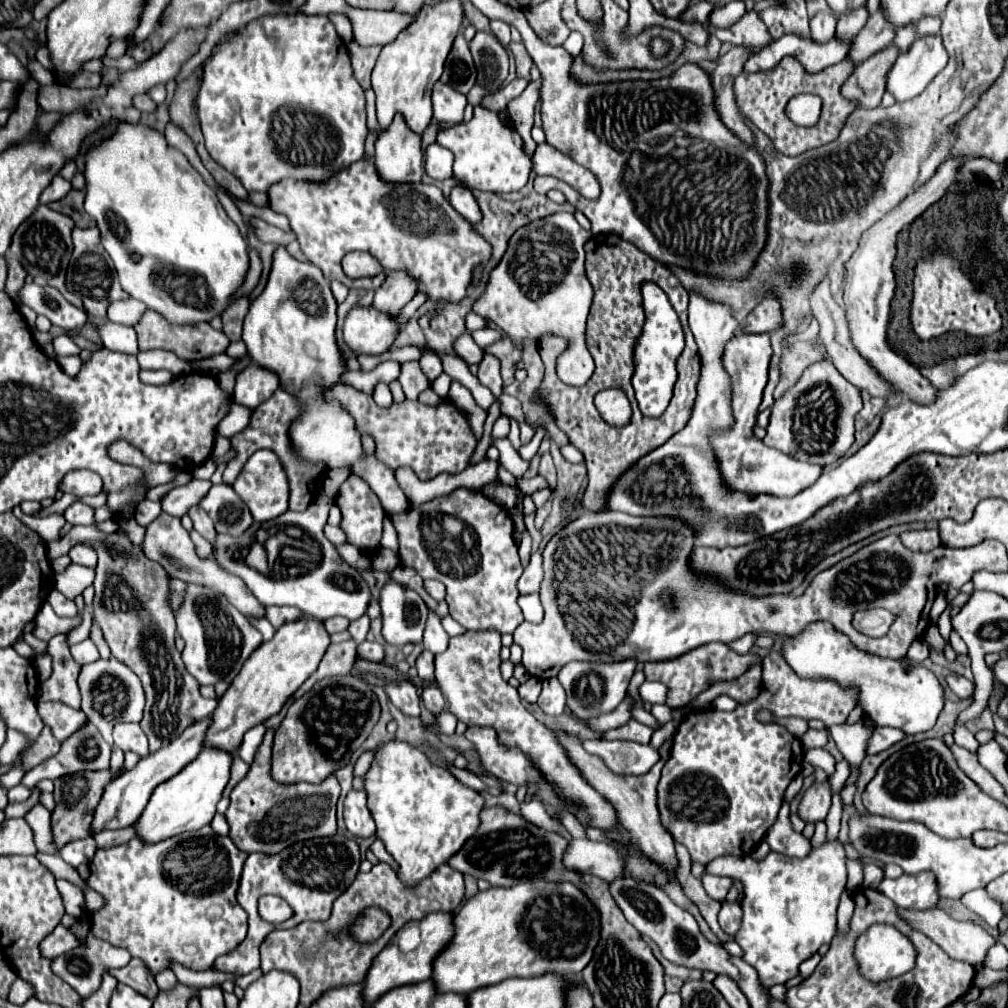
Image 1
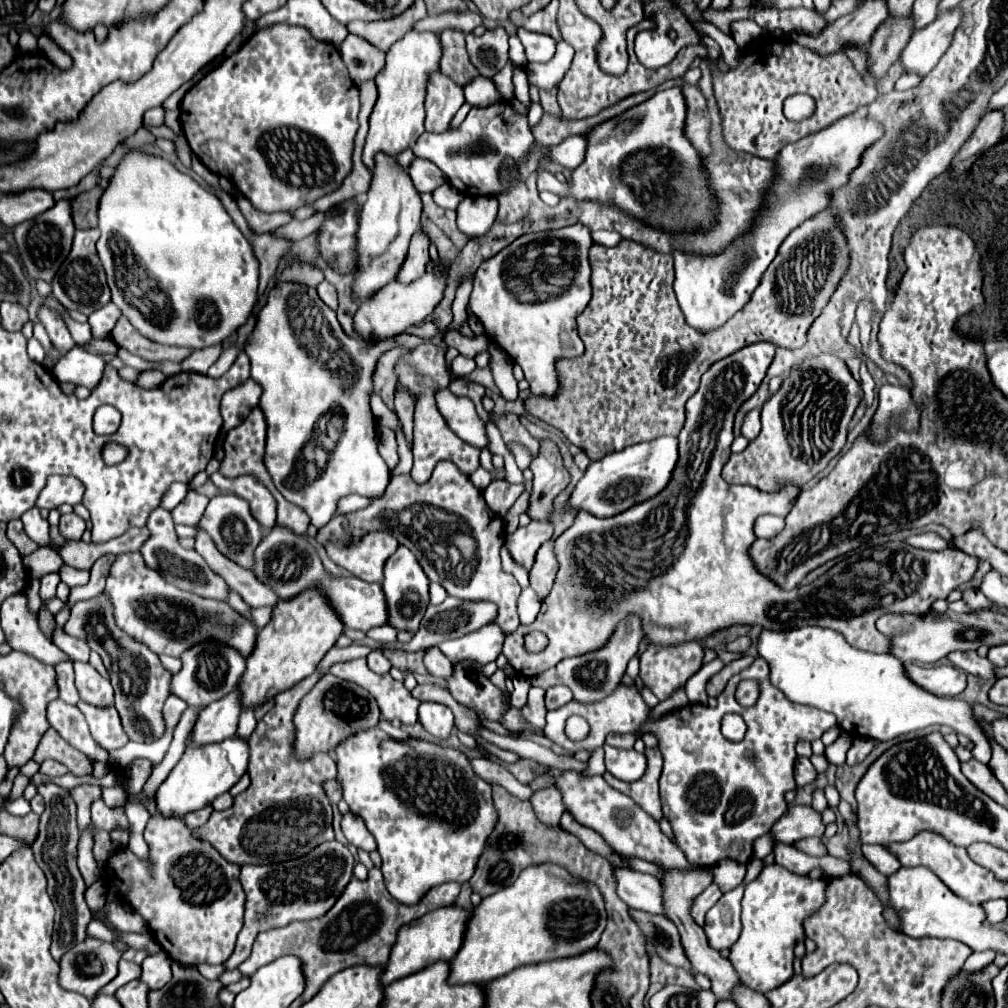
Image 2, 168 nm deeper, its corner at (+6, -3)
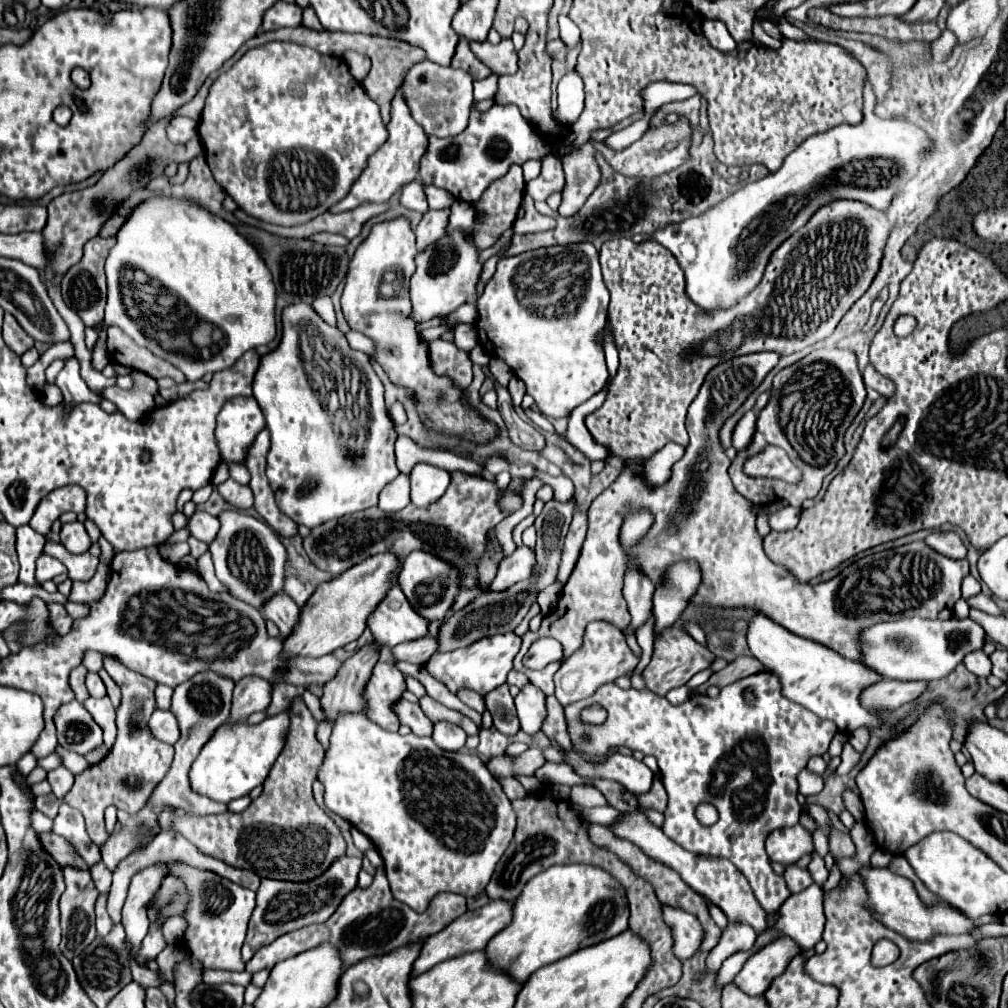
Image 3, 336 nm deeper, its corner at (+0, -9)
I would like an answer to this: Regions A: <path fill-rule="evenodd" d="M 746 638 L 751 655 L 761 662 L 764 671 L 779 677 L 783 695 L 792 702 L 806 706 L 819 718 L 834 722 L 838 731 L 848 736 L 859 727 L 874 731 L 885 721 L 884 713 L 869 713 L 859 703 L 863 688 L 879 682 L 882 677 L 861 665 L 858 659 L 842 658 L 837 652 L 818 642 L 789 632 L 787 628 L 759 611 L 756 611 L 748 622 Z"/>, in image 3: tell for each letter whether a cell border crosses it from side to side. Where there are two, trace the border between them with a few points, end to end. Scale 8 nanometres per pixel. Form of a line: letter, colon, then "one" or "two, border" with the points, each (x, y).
A: one

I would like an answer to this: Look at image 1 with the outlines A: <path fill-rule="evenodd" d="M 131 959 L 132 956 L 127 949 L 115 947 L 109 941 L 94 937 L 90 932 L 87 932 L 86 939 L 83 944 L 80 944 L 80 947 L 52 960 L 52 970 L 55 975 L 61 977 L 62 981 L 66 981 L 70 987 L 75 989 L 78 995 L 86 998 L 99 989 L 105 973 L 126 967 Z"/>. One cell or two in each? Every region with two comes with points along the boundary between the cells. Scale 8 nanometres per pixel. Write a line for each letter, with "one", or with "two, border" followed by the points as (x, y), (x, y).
A: one

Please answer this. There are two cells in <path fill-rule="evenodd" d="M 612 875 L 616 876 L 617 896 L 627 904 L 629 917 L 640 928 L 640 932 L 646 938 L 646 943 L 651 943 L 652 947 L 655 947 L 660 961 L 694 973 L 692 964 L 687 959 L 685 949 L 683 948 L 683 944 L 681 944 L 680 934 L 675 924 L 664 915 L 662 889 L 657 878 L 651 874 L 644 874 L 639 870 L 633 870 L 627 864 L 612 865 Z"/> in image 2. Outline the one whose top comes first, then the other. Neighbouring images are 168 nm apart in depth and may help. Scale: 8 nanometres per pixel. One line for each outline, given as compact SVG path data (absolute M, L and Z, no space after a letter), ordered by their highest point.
M627 864L612 865L617 896L627 907L664 915L661 884L655 876L633 870Z
M628 907L628 915L640 928L646 943L651 943L652 947L655 947L660 961L694 973L681 944L680 934L671 919L666 915L651 914L631 907Z

